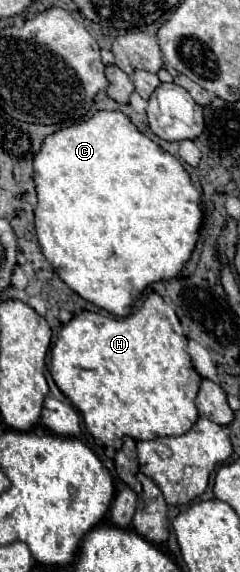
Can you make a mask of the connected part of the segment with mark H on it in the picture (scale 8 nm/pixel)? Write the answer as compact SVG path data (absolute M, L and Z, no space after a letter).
M149 294L143 306L127 318L81 312L63 324L51 347L49 372L59 390L81 412L89 434L101 440L105 446L119 450L121 436L131 436L135 440L179 436L191 430L199 418L195 396L201 384L201 376L193 368L187 354L187 336L183 333L177 314L159 294Z

